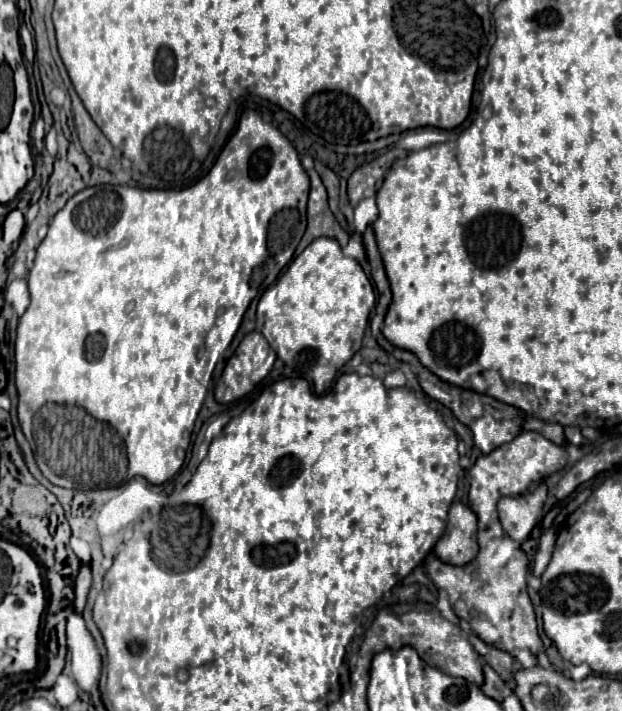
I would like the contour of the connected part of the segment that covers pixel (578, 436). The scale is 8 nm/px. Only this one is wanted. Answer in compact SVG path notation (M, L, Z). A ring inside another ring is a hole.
M566 426L564 428L564 436L566 436L566 446L580 446L584 441L579 427Z

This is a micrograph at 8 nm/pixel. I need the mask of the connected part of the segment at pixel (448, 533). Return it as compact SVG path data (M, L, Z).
M454 502L448 510L448 524L434 548L434 554L449 564L467 564L478 552L476 514L462 502Z

